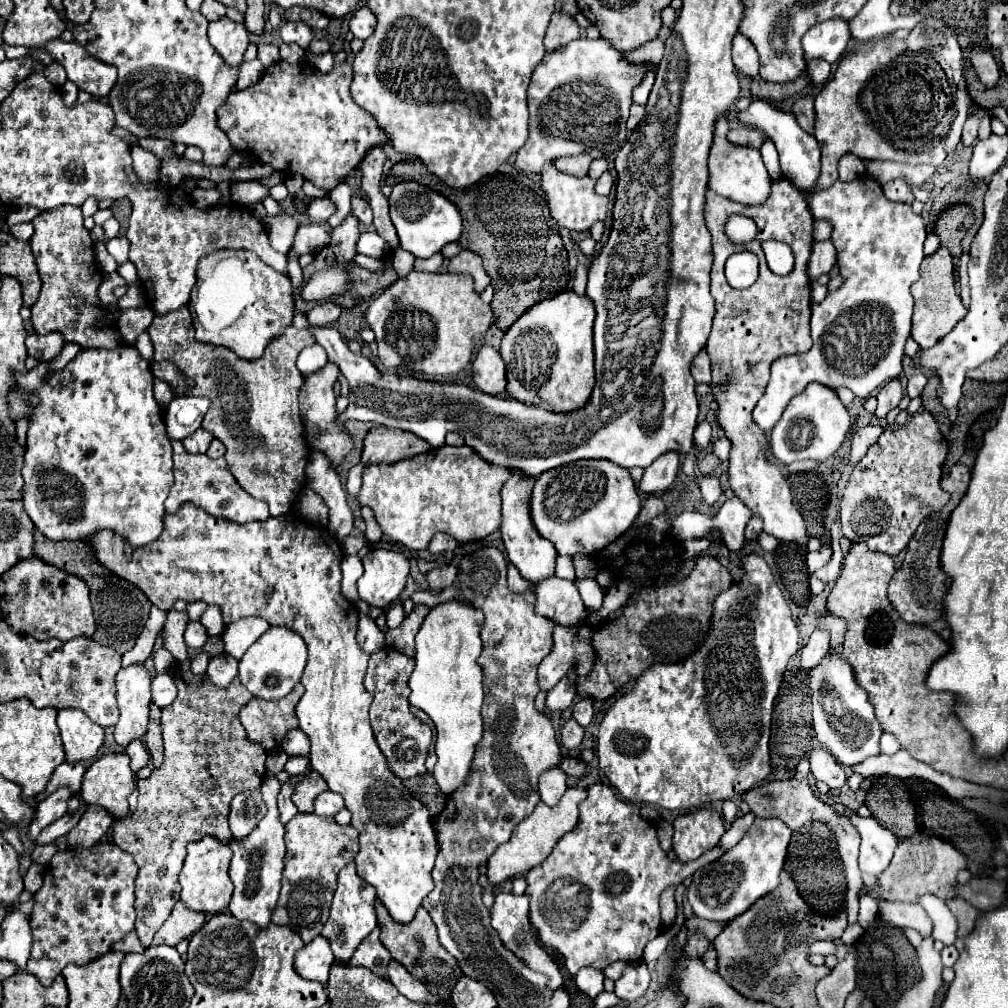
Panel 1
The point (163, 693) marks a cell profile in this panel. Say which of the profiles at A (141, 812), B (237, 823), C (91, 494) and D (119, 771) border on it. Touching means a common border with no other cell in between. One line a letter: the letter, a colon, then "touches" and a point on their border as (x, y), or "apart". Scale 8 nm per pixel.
A: touches (176, 688)
B: apart
C: apart
D: apart

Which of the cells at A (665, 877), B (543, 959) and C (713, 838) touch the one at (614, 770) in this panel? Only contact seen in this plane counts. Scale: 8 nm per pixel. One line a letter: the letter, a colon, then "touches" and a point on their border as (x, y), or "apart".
A: touches (620, 795)
B: apart
C: touches (695, 809)

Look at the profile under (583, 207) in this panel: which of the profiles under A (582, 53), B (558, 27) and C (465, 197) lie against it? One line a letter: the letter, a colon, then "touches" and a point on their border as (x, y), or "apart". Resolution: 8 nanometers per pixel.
A: touches (544, 165)
B: apart
C: touches (546, 203)

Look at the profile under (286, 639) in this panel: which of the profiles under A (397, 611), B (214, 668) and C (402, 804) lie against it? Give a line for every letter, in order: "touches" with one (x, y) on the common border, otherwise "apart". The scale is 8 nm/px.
A: apart
B: touches (237, 667)
C: touches (304, 642)

